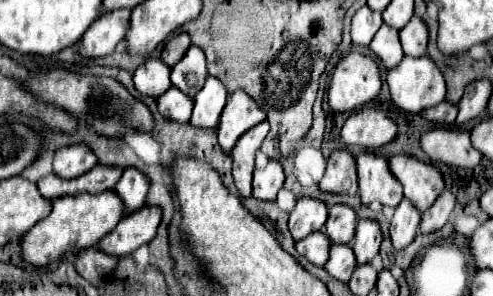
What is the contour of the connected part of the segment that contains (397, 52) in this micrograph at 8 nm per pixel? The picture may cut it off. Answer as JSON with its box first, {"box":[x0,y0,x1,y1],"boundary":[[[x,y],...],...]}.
{"box":[370,24,404,70],"boundary":[[[382,24],[382,28],[376,32],[374,40],[370,42],[370,50],[382,60],[382,64],[388,70],[394,68],[396,64],[400,64],[400,60],[404,58],[398,32],[394,28],[388,28],[386,24]]]}

